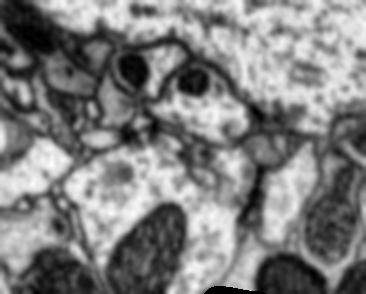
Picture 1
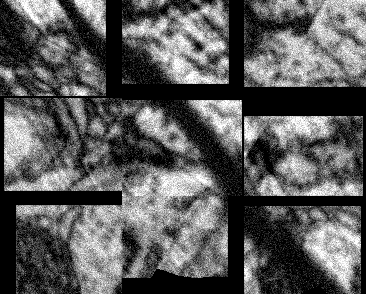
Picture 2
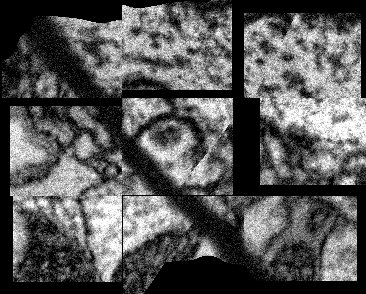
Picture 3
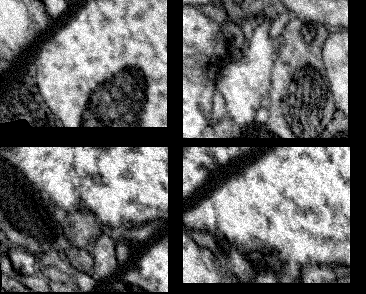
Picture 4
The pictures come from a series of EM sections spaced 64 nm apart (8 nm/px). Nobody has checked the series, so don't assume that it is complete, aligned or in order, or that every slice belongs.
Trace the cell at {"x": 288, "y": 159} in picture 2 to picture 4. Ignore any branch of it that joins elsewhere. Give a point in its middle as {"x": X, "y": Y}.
{"x": 314, "y": 277}

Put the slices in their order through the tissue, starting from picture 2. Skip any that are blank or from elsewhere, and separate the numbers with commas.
2, 4, 3, 1

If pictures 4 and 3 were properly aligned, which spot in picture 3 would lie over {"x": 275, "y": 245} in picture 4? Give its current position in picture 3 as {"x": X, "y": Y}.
{"x": 318, "y": 129}

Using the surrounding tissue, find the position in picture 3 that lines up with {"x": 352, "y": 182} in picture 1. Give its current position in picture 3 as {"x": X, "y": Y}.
{"x": 326, "y": 225}

